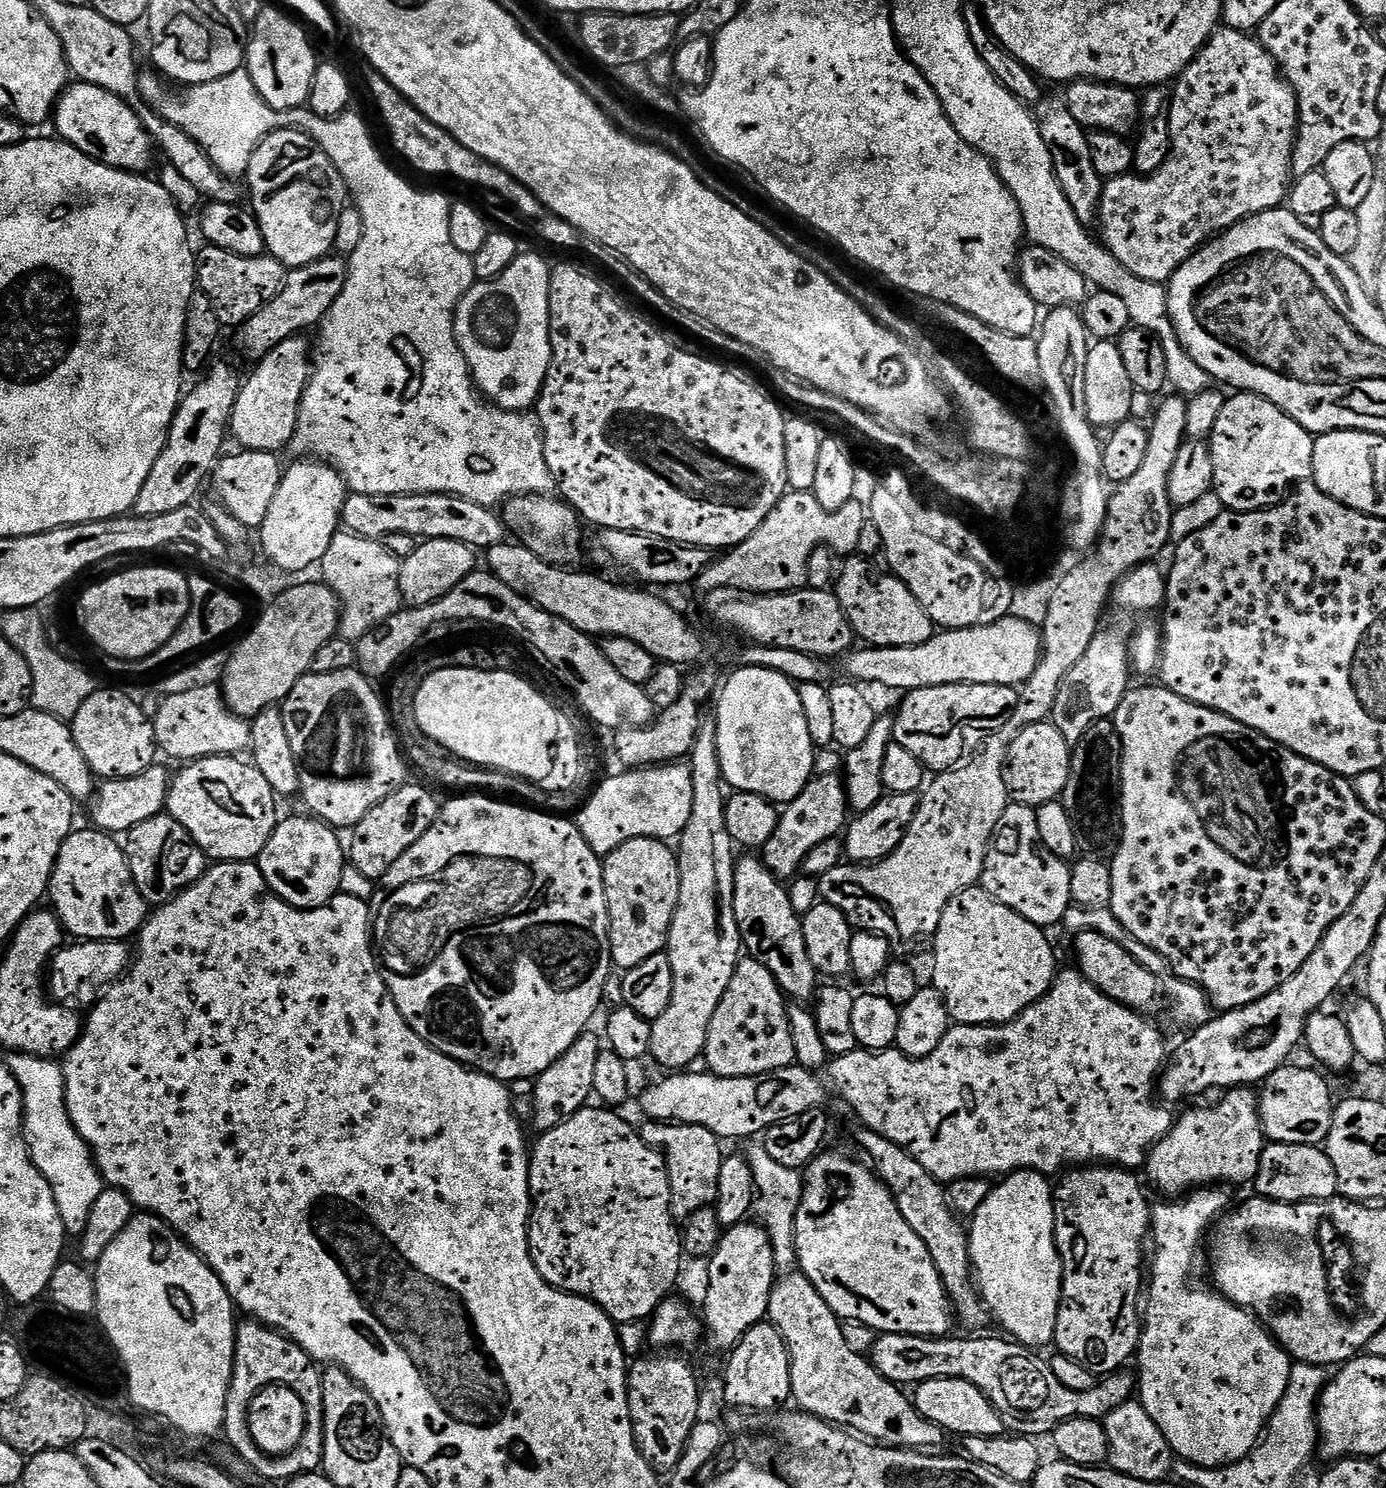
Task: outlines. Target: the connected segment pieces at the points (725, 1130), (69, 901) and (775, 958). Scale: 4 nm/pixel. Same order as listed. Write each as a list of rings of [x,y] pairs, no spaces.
[[[793,1066],[791,1068],[779,1068],[773,1072],[767,1072],[761,1076],[747,1076],[746,1078],[722,1078],[714,1076],[711,1072],[693,1072],[680,1070],[666,1080],[660,1080],[652,1084],[640,1096],[640,1108],[648,1115],[652,1122],[665,1124],[689,1124],[690,1126],[702,1126],[716,1135],[717,1140],[744,1140],[747,1136],[759,1137],[768,1131],[770,1126],[782,1122],[786,1118],[794,1118],[798,1114],[806,1114],[806,1110],[821,1107],[820,1080],[811,1068]]]
[[[87,826],[88,828],[77,827],[70,835],[68,835],[62,842],[62,850],[58,850],[58,858],[56,859],[56,865],[52,871],[52,880],[48,884],[48,891],[46,893],[47,899],[52,899],[50,904],[51,911],[55,912],[56,916],[60,920],[60,925],[64,928],[65,933],[69,937],[79,938],[80,940],[122,940],[127,941],[128,936],[135,937],[139,933],[140,929],[143,928],[148,917],[150,915],[150,906],[142,898],[142,894],[138,890],[138,886],[134,882],[132,877],[132,871],[128,865],[128,857],[125,849],[122,847],[115,835],[107,832],[101,832],[99,828],[95,826]]]
[[[744,854],[736,861],[734,870],[734,918],[738,922],[738,930],[747,955],[761,962],[772,971],[778,986],[785,997],[796,1002],[808,1002],[818,991],[818,973],[814,962],[810,962],[810,954],[806,954],[806,938],[802,938],[801,913],[790,906],[790,894],[779,876],[772,873],[756,854]]]

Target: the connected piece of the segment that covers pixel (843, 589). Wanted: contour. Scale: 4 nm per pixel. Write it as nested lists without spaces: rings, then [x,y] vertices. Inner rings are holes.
[[[863,558],[849,559],[848,565],[841,567],[834,591],[844,608],[853,633],[860,636],[865,645],[877,648],[897,648],[898,646],[918,646],[934,634],[934,625],[930,614],[910,594],[910,590],[896,576],[885,574],[875,576],[871,572],[869,561]]]

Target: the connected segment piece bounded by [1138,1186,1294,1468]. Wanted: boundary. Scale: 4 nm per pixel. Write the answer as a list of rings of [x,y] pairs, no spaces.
[[[1205,1186],[1193,1191],[1187,1198],[1172,1198],[1168,1204],[1156,1204],[1152,1210],[1152,1227],[1150,1229],[1151,1243],[1156,1243],[1156,1249],[1150,1252],[1150,1279],[1146,1284],[1146,1307],[1142,1312],[1142,1331],[1140,1334],[1140,1346],[1138,1349],[1138,1361],[1140,1360],[1140,1372],[1138,1371],[1138,1402],[1154,1418],[1158,1430],[1166,1438],[1166,1442],[1172,1448],[1173,1453],[1181,1461],[1188,1461],[1204,1468],[1221,1468],[1224,1465],[1234,1464],[1246,1457],[1255,1450],[1260,1439],[1264,1436],[1268,1426],[1268,1419],[1274,1414],[1276,1407],[1282,1402],[1286,1394],[1286,1386],[1290,1382],[1293,1359],[1288,1351],[1275,1338],[1271,1332],[1248,1311],[1247,1308],[1239,1308],[1236,1304],[1221,1296],[1219,1292],[1211,1287],[1203,1288],[1200,1284],[1192,1281],[1192,1271],[1196,1268],[1196,1251],[1200,1248],[1200,1243],[1205,1243],[1206,1233],[1210,1226],[1217,1223],[1218,1217],[1229,1207],[1228,1196],[1225,1189],[1220,1186]]]

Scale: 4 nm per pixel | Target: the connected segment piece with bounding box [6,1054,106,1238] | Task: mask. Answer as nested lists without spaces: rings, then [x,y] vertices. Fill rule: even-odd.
[[[12,1054],[6,1063],[24,1095],[24,1139],[28,1141],[28,1153],[32,1155],[34,1166],[46,1178],[50,1190],[54,1194],[54,1202],[58,1206],[58,1218],[62,1218],[62,1226],[69,1237],[79,1238],[86,1230],[86,1222],[90,1222],[90,1210],[94,1210],[94,1202],[98,1202],[98,1194],[106,1187],[104,1175],[92,1156],[92,1149],[81,1138],[74,1122],[68,1113],[66,1090],[64,1089],[64,1069],[55,1059],[27,1054]]]

